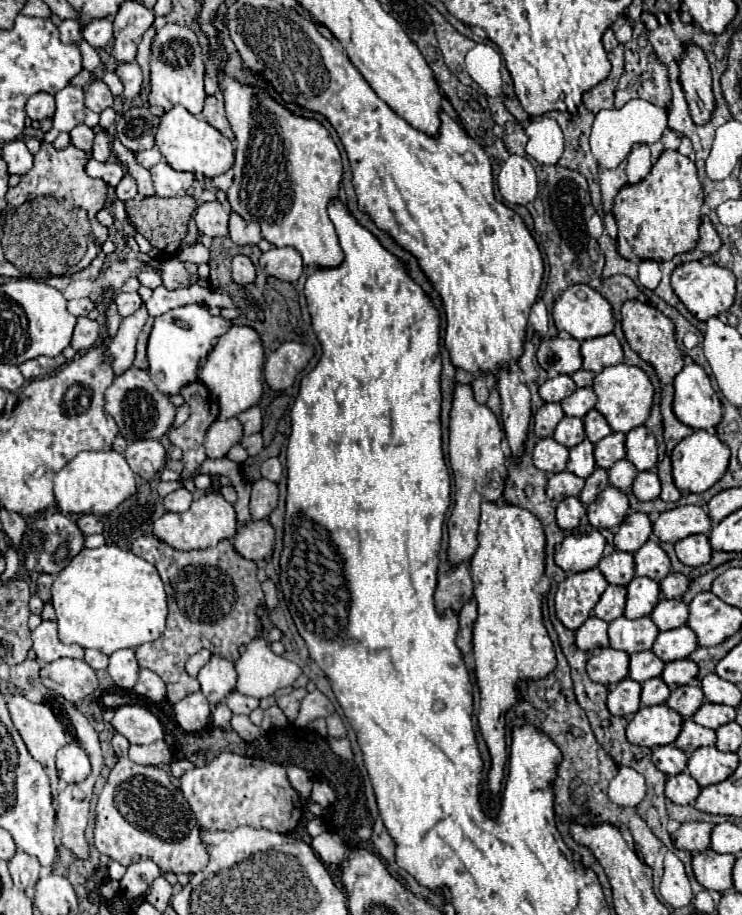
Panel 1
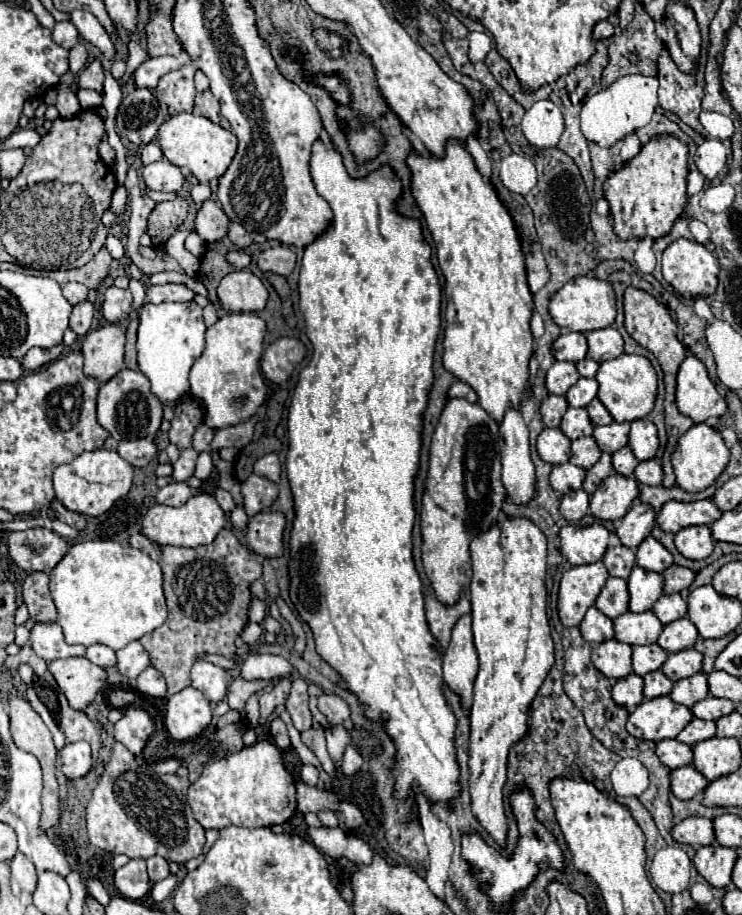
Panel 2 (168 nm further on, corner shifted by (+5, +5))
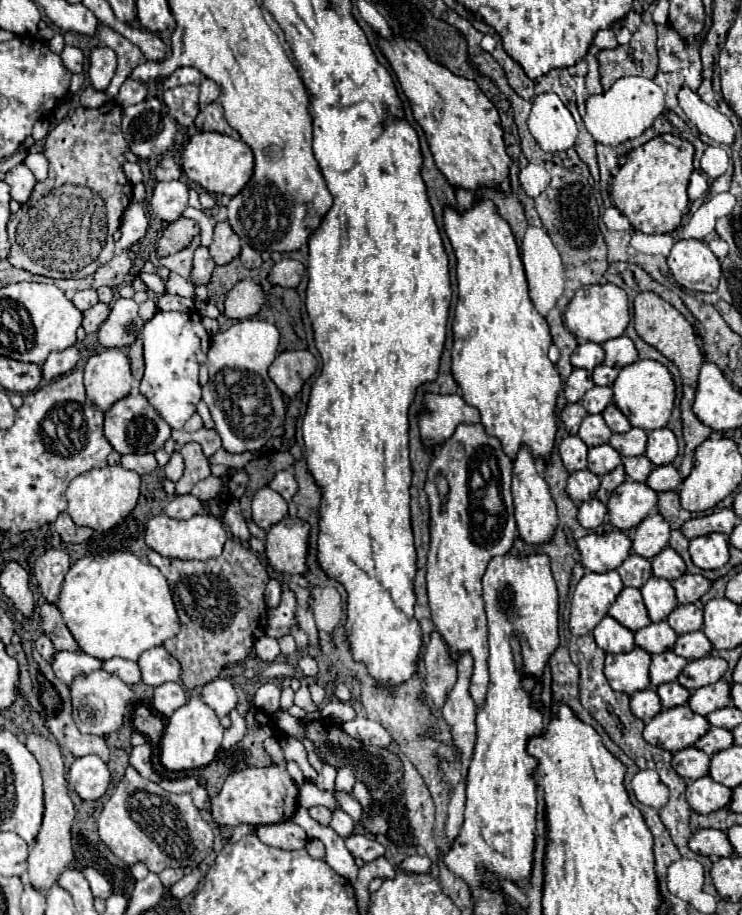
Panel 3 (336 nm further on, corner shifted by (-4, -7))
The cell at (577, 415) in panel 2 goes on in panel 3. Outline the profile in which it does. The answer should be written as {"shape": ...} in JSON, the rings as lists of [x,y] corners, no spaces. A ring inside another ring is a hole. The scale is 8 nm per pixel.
{"shape":[[[594,414],[594,416],[586,416],[580,424],[580,430],[578,430],[578,436],[580,440],[592,448],[592,446],[600,446],[600,444],[608,444],[612,432],[610,428],[606,426],[602,414]]]}

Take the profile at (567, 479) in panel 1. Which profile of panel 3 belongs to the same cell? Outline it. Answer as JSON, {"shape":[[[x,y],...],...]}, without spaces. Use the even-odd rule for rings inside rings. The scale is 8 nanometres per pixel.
{"shape":[[[578,470],[570,474],[566,484],[566,494],[574,502],[586,502],[596,496],[598,488],[600,488],[600,478],[596,474],[592,474],[590,470]]]}

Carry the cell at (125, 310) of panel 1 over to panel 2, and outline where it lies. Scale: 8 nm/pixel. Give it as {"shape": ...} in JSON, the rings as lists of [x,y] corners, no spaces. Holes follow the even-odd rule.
{"shape":[[[111,286],[105,290],[103,296],[103,318],[111,324],[119,324],[125,322],[129,312],[131,312],[131,292],[129,290],[121,290],[117,286]]]}

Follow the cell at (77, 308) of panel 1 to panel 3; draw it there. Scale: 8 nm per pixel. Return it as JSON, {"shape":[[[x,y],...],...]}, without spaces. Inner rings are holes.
{"shape":[[[82,290],[82,292],[76,292],[74,298],[72,298],[74,306],[82,312],[86,312],[88,308],[92,308],[96,302],[98,302],[98,296],[96,296],[96,290]]]}

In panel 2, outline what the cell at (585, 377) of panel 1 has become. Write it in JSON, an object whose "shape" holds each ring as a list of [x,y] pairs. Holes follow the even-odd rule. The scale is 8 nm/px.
{"shape":[[[585,358],[585,360],[577,362],[577,370],[579,370],[579,374],[585,376],[585,378],[593,378],[593,376],[597,374],[597,368],[599,368],[599,362],[595,362],[595,360],[591,360],[591,358]]]}

